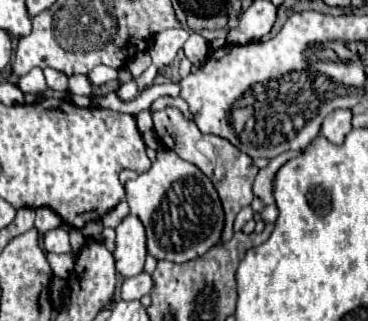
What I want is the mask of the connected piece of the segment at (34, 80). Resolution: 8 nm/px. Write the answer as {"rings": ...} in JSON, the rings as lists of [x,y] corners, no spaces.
{"rings":[[[34,67],[30,73],[26,73],[24,77],[20,77],[18,87],[20,87],[24,93],[34,93],[34,95],[40,95],[40,93],[46,89],[46,81],[44,81],[42,69]]]}

